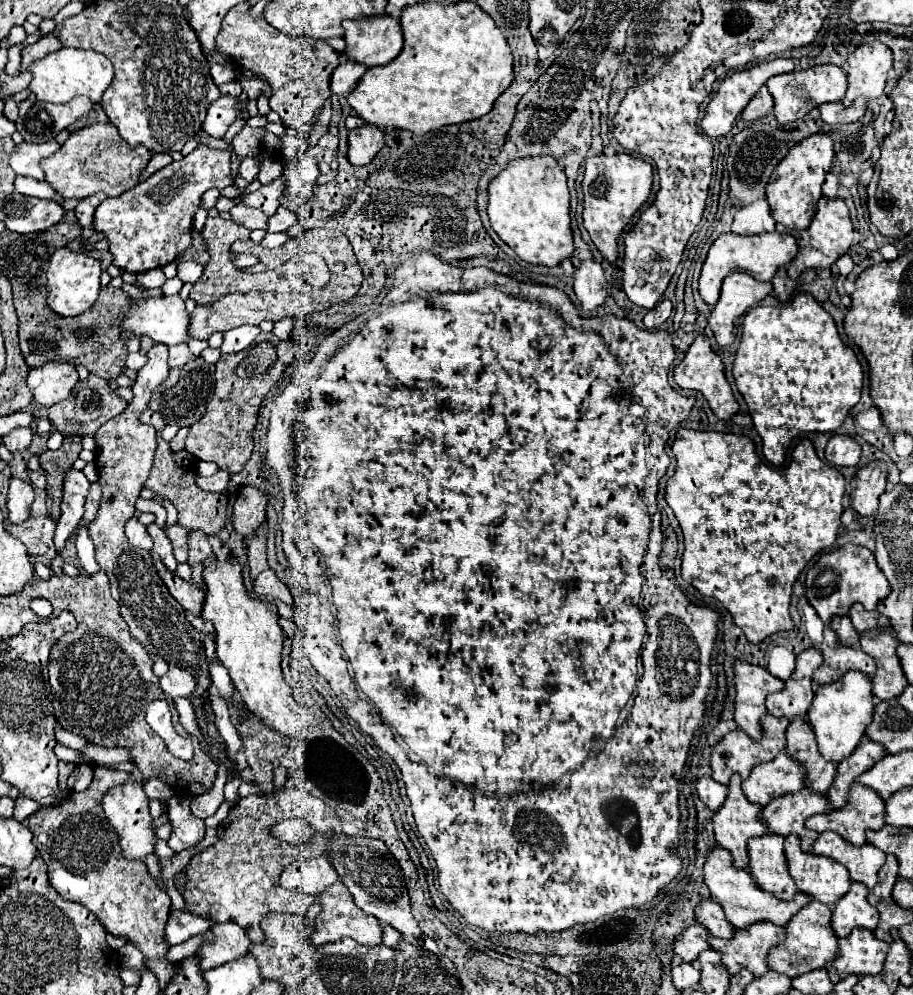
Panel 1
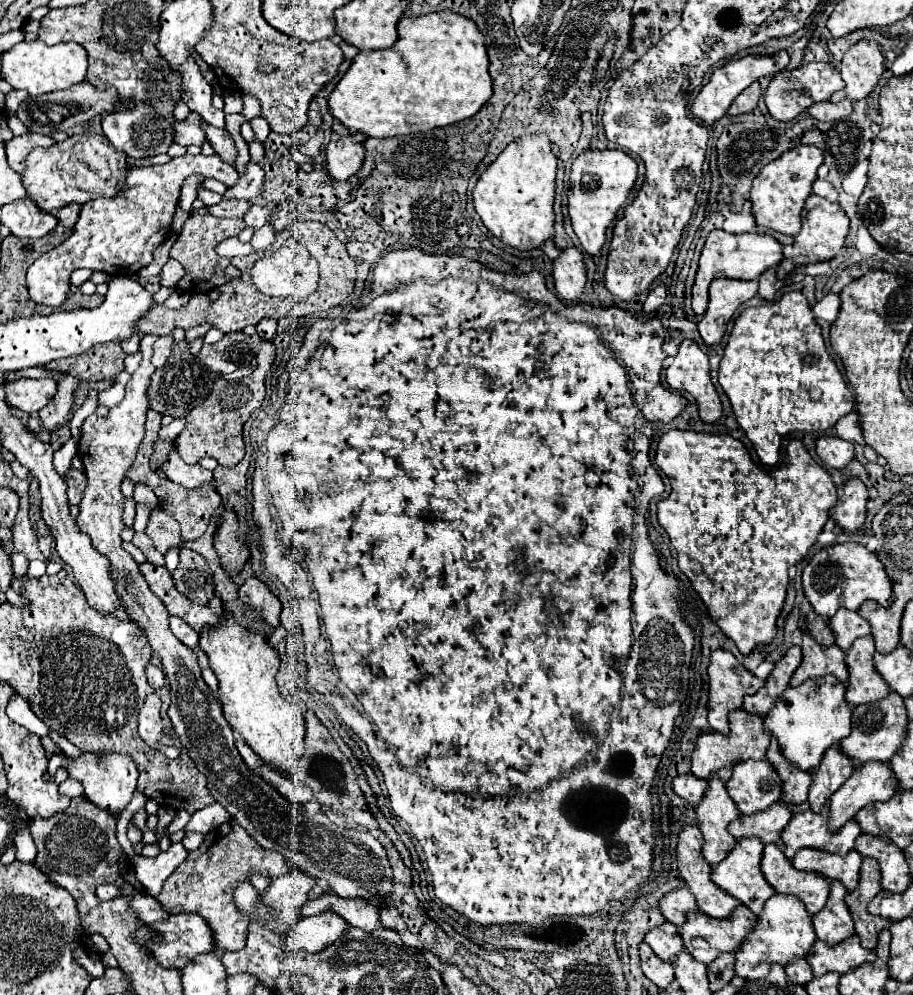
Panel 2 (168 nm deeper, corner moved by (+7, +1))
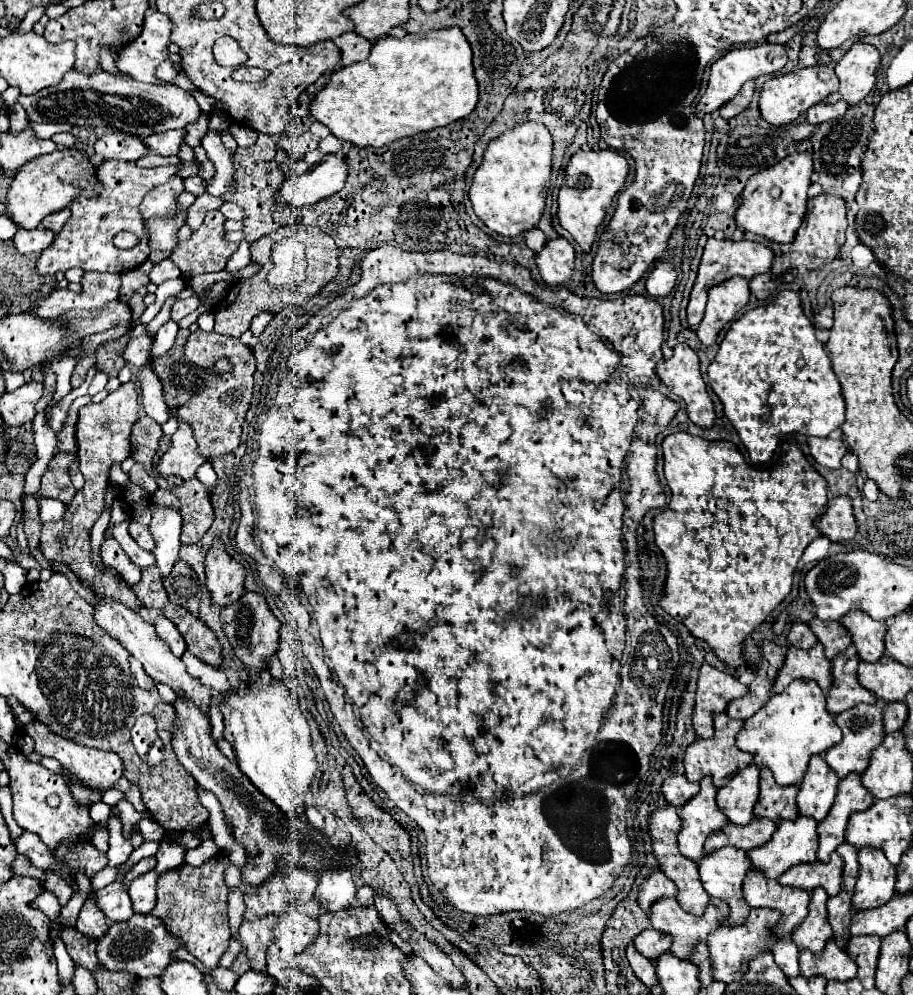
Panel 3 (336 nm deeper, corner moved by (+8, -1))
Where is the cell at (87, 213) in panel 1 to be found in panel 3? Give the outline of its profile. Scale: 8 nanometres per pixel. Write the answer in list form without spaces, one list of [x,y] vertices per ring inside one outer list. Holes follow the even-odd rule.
[[[61,209],[61,211],[57,211],[57,213],[49,213],[49,215],[45,217],[45,221],[41,221],[41,225],[43,225],[45,229],[53,231],[53,233],[59,233],[65,219],[69,219],[69,209]]]

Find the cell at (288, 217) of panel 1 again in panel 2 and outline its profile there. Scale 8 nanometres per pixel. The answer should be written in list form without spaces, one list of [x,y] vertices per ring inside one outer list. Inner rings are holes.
[[[252,205],[250,211],[244,215],[244,221],[248,227],[252,229],[262,229],[264,225],[268,225],[272,219],[272,213],[266,209],[266,207],[260,207],[260,205]]]

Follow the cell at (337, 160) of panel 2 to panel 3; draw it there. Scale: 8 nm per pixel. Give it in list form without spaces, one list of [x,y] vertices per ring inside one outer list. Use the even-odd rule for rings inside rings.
[[[325,155],[303,175],[289,179],[275,195],[275,205],[313,205],[337,193],[347,179],[347,165],[341,155]]]

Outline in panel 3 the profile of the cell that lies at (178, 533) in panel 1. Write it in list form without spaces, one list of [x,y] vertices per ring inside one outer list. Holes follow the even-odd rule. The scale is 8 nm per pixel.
[[[131,521],[131,525],[129,525],[129,535],[137,541],[137,545],[139,545],[141,549],[145,549],[145,551],[153,549],[153,537],[149,537],[149,529],[147,529],[145,525],[141,525],[141,523],[137,523],[137,521]]]

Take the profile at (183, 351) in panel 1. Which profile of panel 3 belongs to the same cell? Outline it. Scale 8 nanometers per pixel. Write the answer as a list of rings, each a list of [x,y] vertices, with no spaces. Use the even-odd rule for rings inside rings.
[[[133,337],[127,341],[121,357],[133,365],[133,367],[143,367],[151,361],[151,347],[153,347],[153,339],[149,337]]]

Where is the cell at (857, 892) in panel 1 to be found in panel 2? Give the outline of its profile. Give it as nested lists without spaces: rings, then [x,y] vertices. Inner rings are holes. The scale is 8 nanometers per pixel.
[[[832,881],[830,897],[828,897],[824,909],[812,917],[816,937],[824,943],[834,945],[838,941],[848,939],[850,935],[854,935],[854,919],[844,901],[846,893],[848,893],[848,889],[842,883]]]

